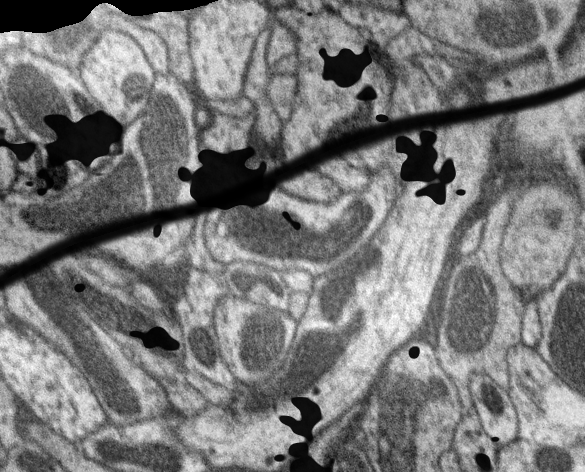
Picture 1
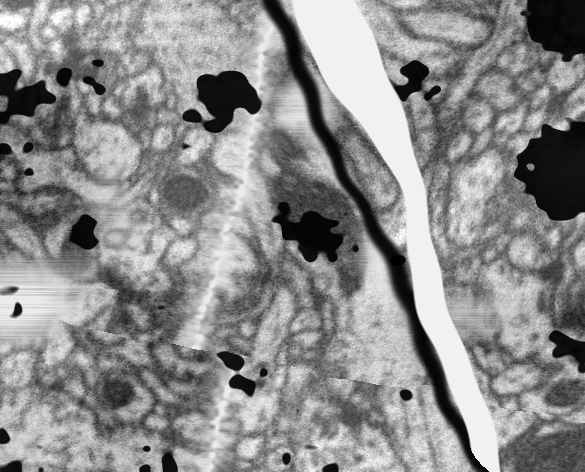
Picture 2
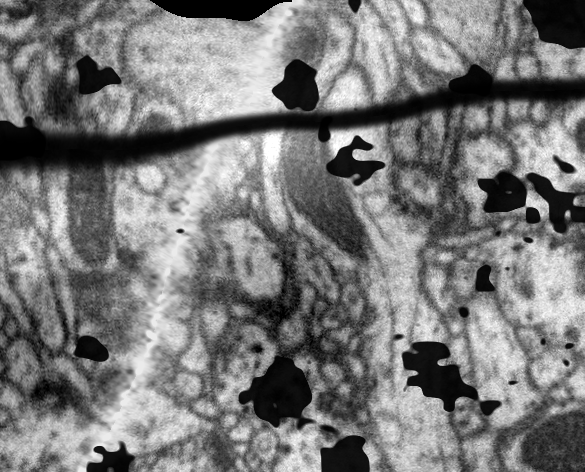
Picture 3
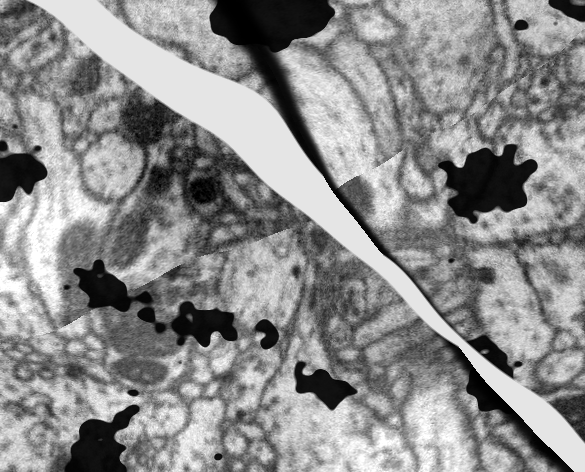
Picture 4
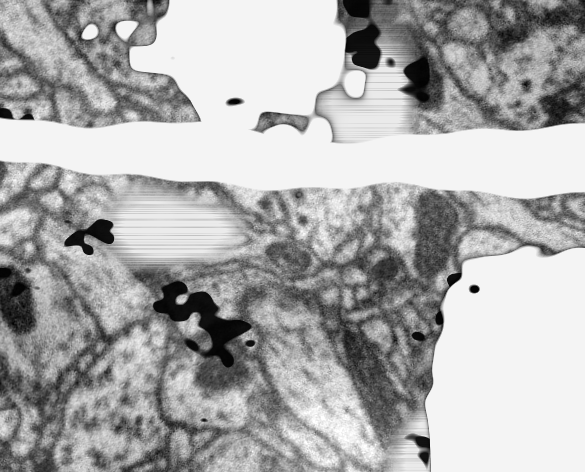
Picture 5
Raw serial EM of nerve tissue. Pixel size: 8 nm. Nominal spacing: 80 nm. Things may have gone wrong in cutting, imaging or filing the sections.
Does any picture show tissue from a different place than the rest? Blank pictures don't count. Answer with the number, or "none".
1

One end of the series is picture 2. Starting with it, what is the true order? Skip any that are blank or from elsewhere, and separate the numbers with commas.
2, 3, 4, 5

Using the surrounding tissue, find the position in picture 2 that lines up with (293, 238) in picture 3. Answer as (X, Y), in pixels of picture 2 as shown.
(283, 249)

